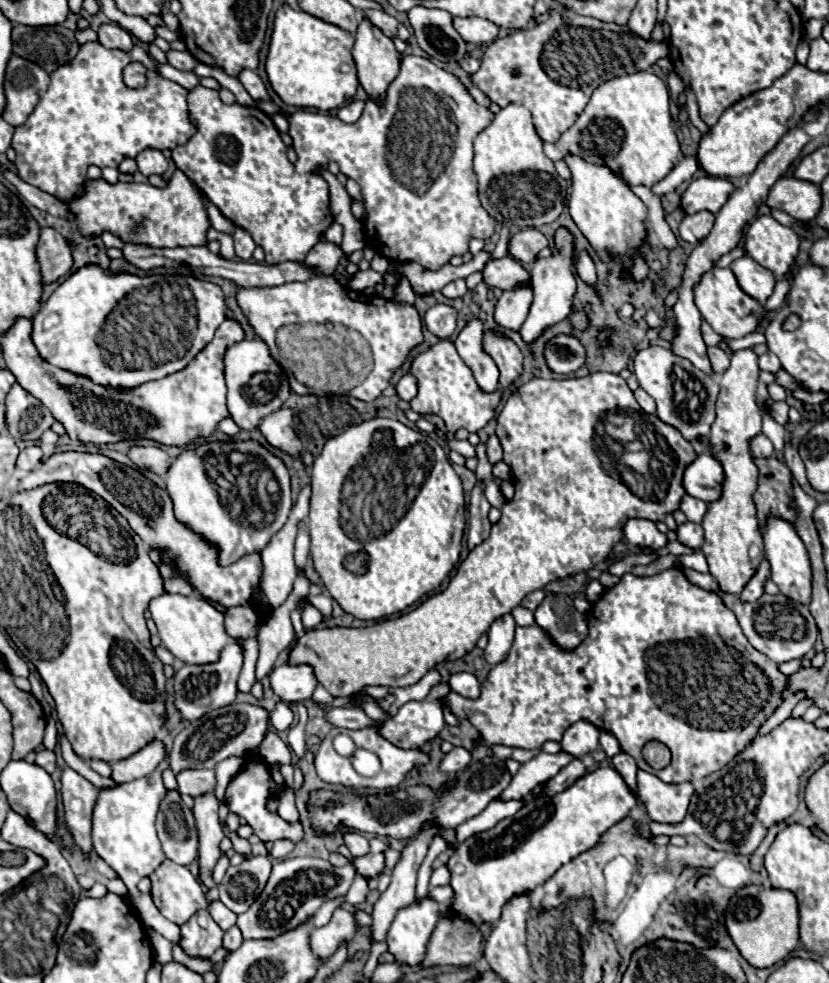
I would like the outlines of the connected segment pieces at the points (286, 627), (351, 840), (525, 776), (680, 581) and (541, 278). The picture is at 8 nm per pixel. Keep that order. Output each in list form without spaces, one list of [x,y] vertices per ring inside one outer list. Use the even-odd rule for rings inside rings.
[[[274,608],[274,612],[266,618],[264,626],[260,626],[258,630],[258,644],[260,644],[258,662],[256,662],[258,682],[262,682],[270,674],[280,652],[284,652],[296,638],[292,622],[290,622],[292,610],[294,608]]]
[[[348,832],[346,836],[344,836],[344,840],[346,840],[346,846],[348,846],[348,850],[352,852],[352,856],[354,858],[358,858],[358,856],[364,856],[364,854],[368,854],[368,840],[360,834],[360,832]]]
[[[560,750],[558,754],[546,754],[540,752],[530,762],[522,764],[518,774],[512,778],[510,786],[500,796],[526,796],[530,790],[534,790],[538,784],[546,782],[550,776],[556,776],[560,768],[564,768],[574,756]]]
[[[670,568],[664,570],[656,576],[634,576],[634,574],[624,574],[620,578],[620,582],[612,588],[608,588],[598,602],[592,604],[592,608],[588,610],[588,638],[572,652],[566,652],[562,648],[558,648],[542,628],[538,626],[528,626],[528,628],[516,628],[516,638],[514,644],[508,652],[508,658],[502,664],[496,664],[488,678],[482,682],[480,686],[480,696],[476,700],[458,700],[456,692],[448,692],[442,702],[444,706],[450,708],[450,712],[456,718],[464,718],[468,722],[472,722],[472,726],[482,734],[482,738],[486,738],[486,742],[490,746],[494,744],[504,744],[504,746],[514,746],[514,748],[542,748],[544,742],[554,740],[560,742],[562,734],[566,732],[566,728],[578,720],[590,720],[596,728],[606,730],[610,734],[614,734],[620,742],[620,748],[624,752],[628,752],[640,770],[650,772],[654,776],[658,776],[660,780],[668,782],[668,784],[678,784],[678,782],[696,782],[702,780],[704,776],[720,770],[722,766],[726,766],[736,754],[740,754],[756,736],[758,736],[758,728],[768,720],[768,716],[772,716],[772,712],[782,704],[782,692],[786,688],[786,676],[778,670],[778,666],[774,662],[770,662],[766,656],[762,656],[758,650],[754,650],[750,646],[750,642],[746,640],[746,636],[742,634],[742,628],[734,616],[734,612],[730,612],[730,608],[724,606],[722,598],[716,592],[708,592],[702,590],[694,584],[690,584],[684,576],[684,572],[680,568]],[[650,740],[658,740],[664,742],[670,752],[672,752],[672,762],[662,768],[662,770],[654,770],[646,764],[646,760],[642,758],[642,746]]]
[[[558,228],[554,234],[554,250],[552,256],[546,260],[536,260],[532,268],[532,288],[534,288],[534,302],[530,306],[530,314],[520,328],[520,334],[526,342],[536,340],[542,330],[550,324],[564,320],[570,314],[572,298],[576,294],[576,278],[572,274],[574,268],[574,236],[568,228]]]

